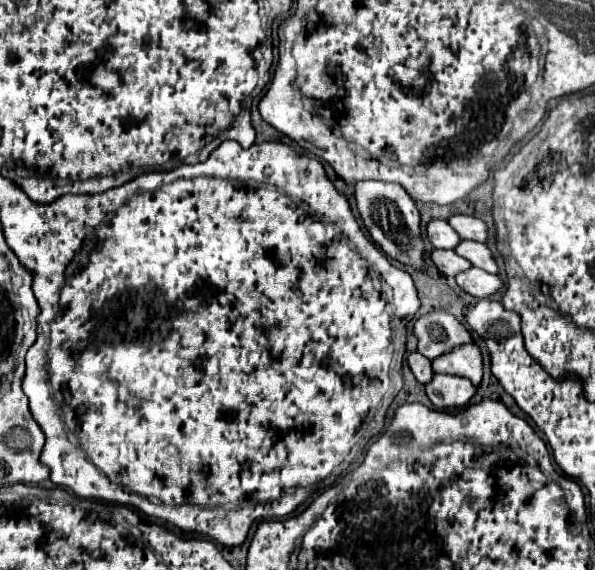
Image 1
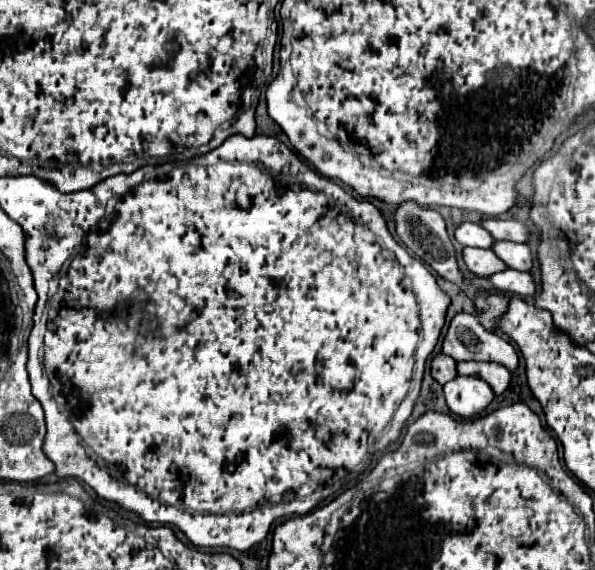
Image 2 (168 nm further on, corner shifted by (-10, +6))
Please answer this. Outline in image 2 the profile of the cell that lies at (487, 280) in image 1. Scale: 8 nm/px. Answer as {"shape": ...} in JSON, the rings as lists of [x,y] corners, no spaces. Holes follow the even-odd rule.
{"shape":[[[504,270],[496,272],[490,282],[496,286],[500,292],[508,294],[518,294],[518,296],[534,296],[536,294],[536,282],[530,272],[518,272],[518,270]]]}

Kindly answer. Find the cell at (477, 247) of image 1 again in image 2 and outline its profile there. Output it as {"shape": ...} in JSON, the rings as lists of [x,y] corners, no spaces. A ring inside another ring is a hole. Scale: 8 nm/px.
{"shape":[[[498,242],[492,248],[498,252],[498,256],[514,270],[532,270],[532,250],[528,244],[518,244],[518,242]]]}

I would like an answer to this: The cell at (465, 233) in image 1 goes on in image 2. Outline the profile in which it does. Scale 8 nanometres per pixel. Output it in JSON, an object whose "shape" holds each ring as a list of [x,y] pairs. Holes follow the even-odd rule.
{"shape":[[[488,218],[482,222],[482,226],[496,238],[496,240],[512,240],[512,242],[528,242],[530,240],[530,228],[518,220],[500,220],[500,218]]]}

